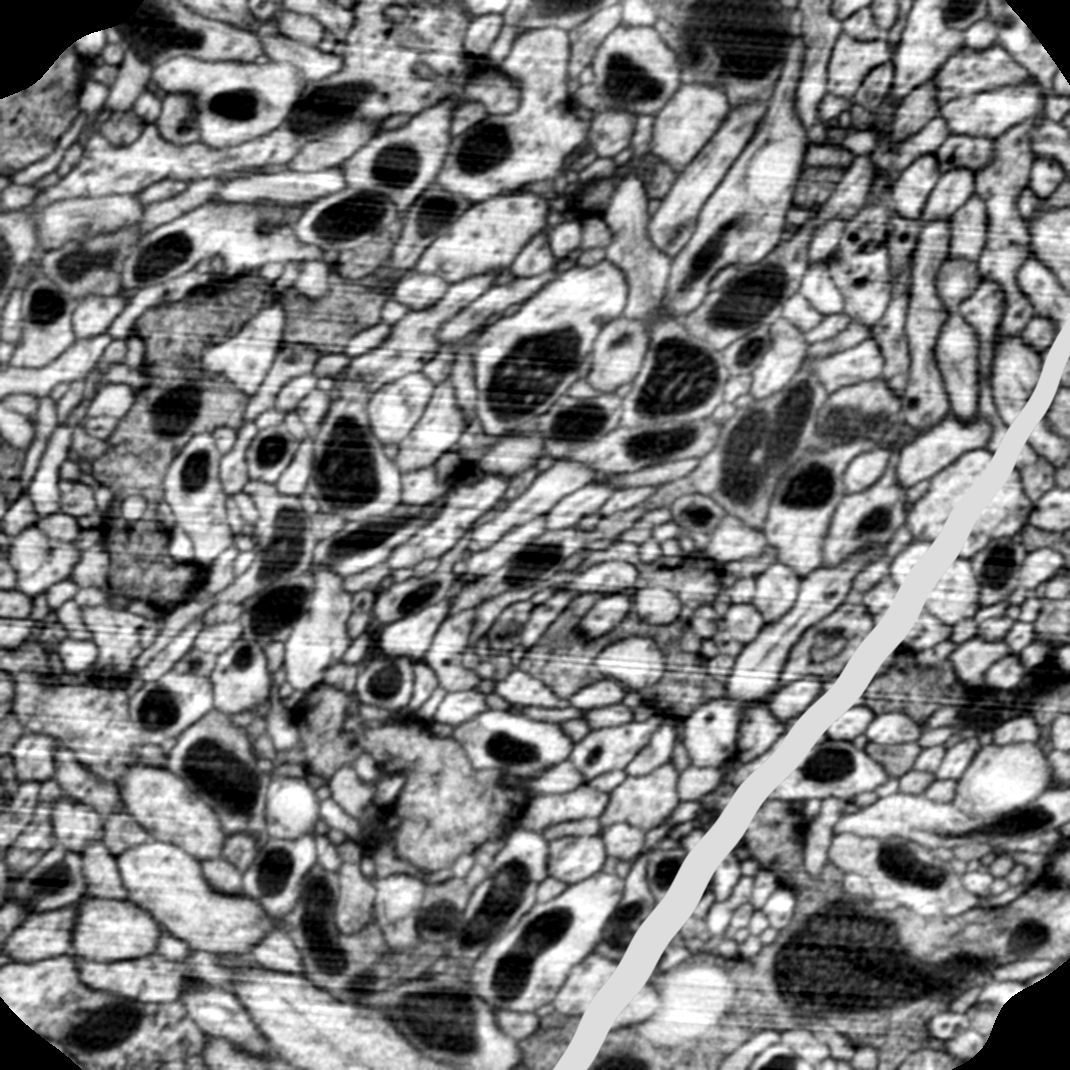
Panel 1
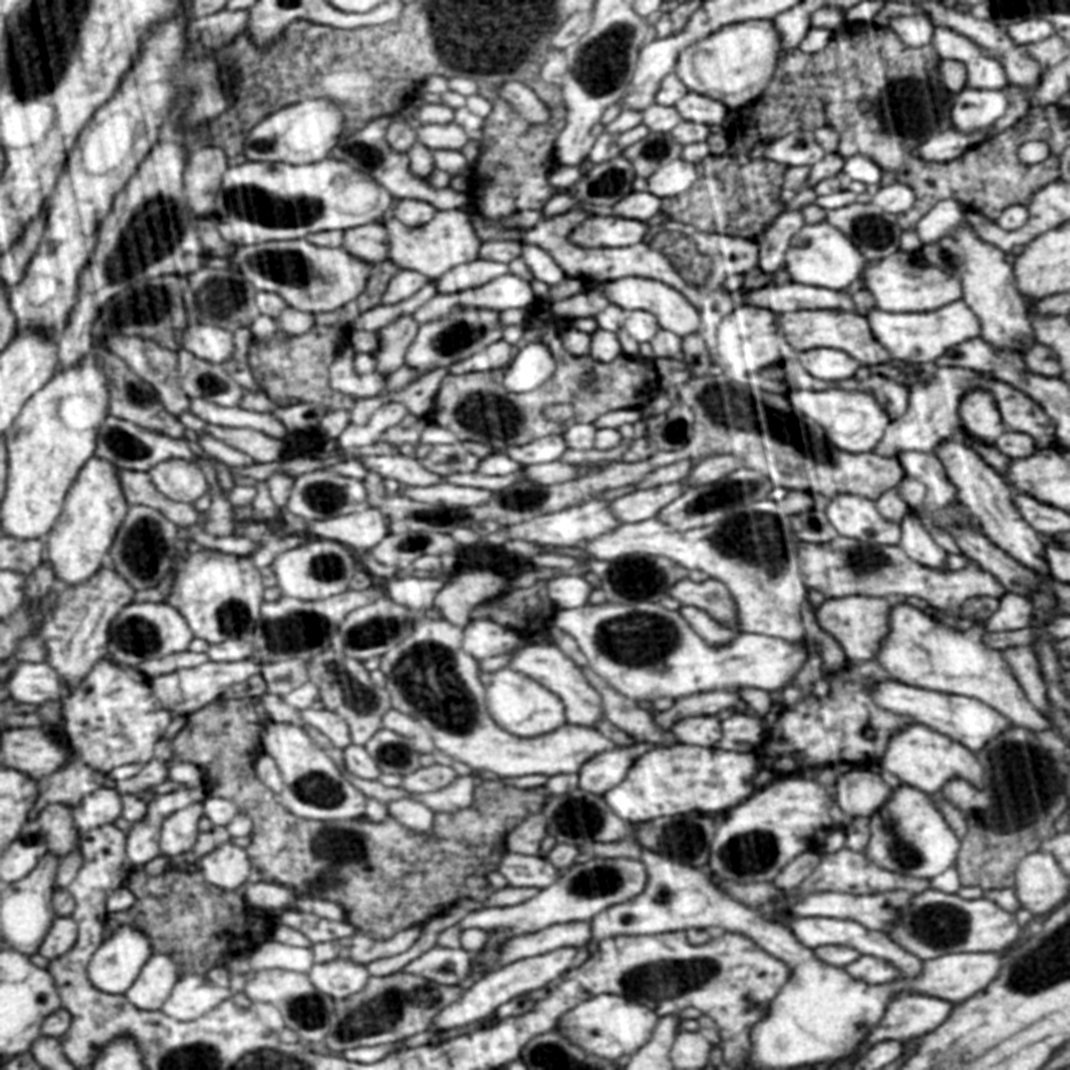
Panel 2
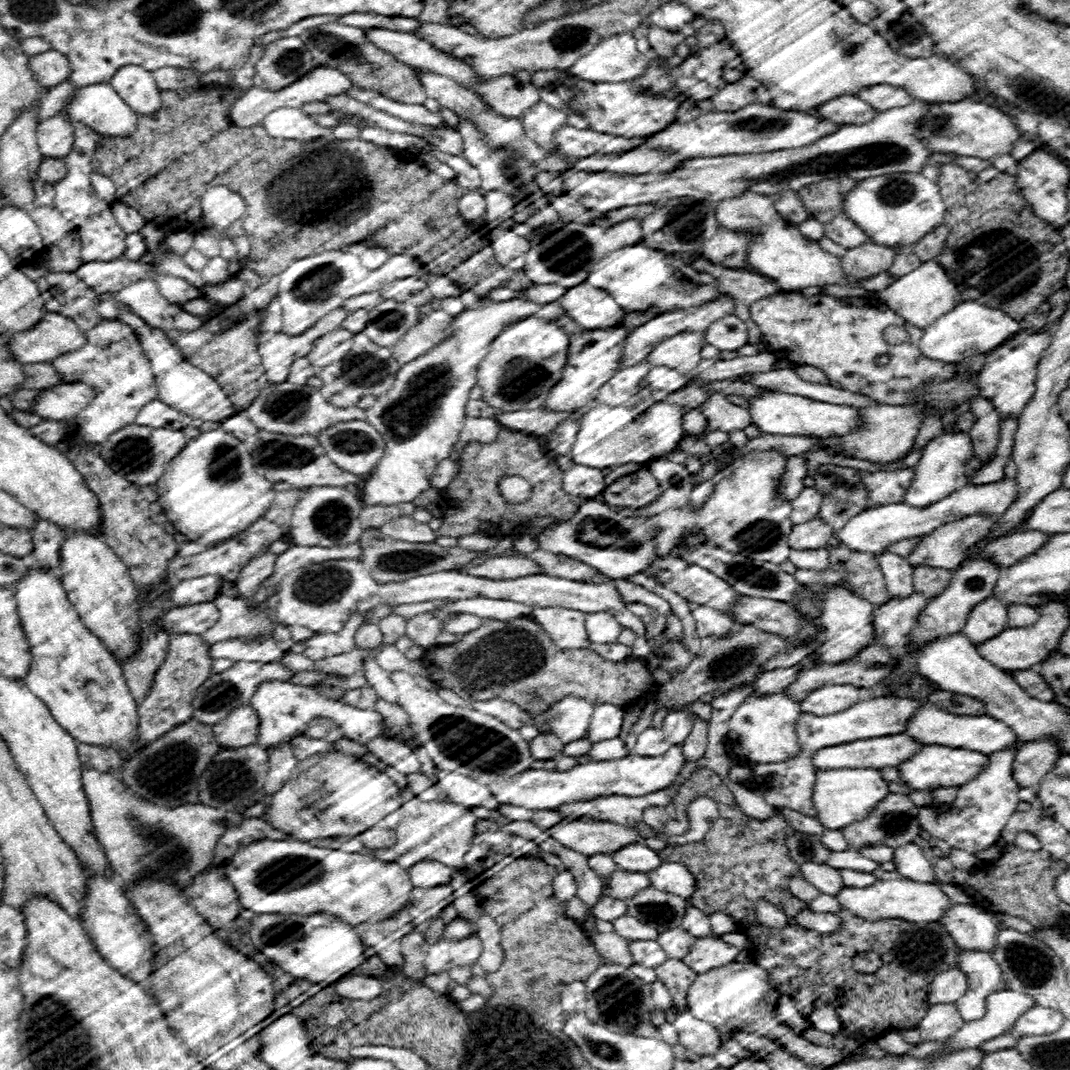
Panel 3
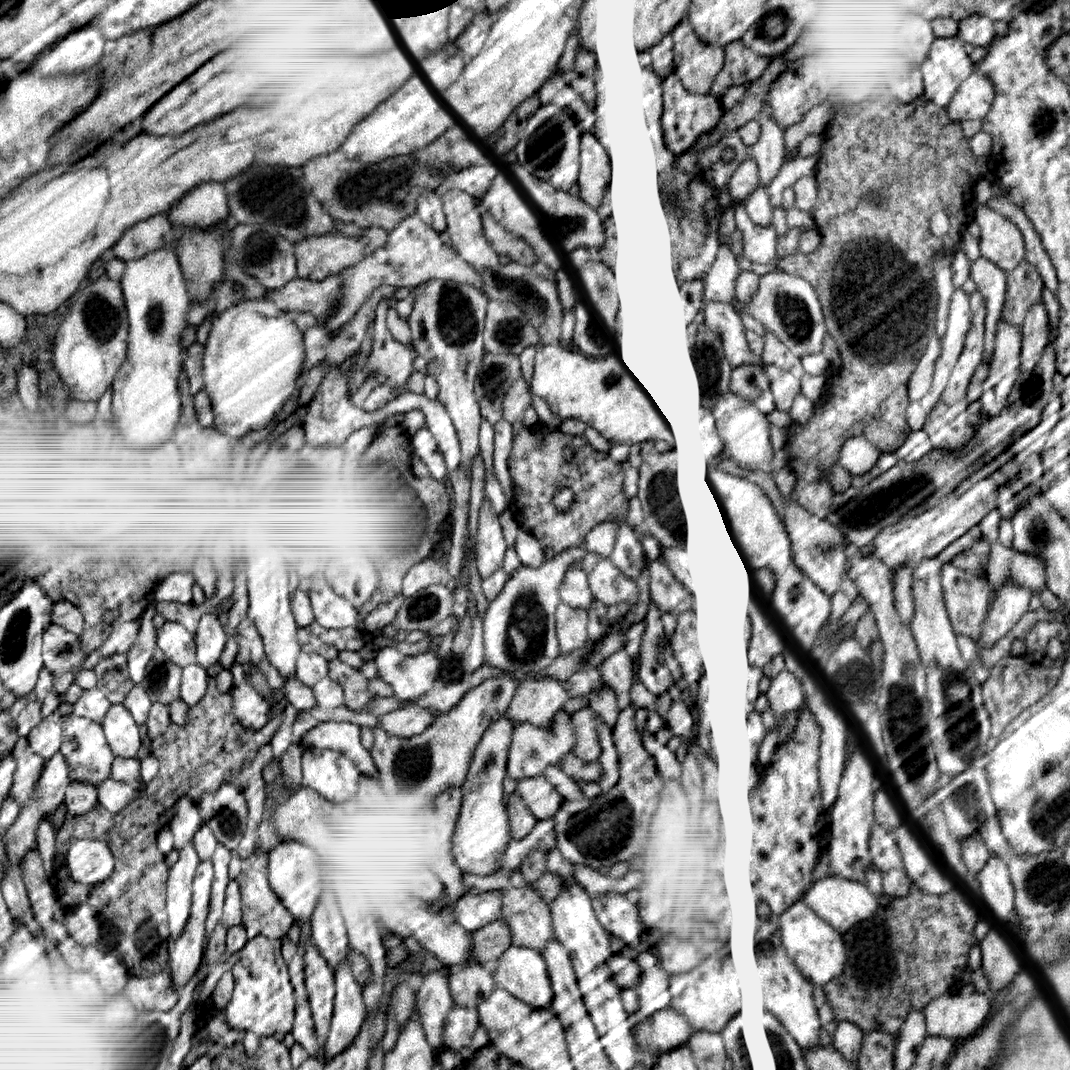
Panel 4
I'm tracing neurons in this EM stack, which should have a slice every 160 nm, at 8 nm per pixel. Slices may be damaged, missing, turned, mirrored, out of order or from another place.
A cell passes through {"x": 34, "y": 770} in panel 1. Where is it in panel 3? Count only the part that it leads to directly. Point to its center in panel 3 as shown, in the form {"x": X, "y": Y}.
{"x": 62, "y": 401}

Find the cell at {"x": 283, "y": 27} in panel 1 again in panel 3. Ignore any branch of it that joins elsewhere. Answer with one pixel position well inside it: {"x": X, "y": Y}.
{"x": 672, "y": 15}

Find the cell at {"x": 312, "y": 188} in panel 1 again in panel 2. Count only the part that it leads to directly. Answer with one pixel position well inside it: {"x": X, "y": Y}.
{"x": 482, "y": 999}

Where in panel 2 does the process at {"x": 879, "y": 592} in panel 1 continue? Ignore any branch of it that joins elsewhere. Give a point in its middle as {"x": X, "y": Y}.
{"x": 773, "y": 243}

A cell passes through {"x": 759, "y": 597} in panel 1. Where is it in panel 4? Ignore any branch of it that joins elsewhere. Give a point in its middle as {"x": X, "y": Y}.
{"x": 270, "y": 603}

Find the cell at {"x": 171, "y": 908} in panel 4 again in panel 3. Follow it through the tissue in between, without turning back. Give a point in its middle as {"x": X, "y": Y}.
{"x": 914, "y": 900}

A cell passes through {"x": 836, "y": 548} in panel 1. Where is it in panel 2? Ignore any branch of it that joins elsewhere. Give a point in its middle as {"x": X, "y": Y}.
{"x": 805, "y": 330}

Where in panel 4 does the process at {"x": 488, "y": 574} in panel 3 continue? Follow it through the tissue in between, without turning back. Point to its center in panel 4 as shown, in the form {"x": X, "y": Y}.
{"x": 491, "y": 545}

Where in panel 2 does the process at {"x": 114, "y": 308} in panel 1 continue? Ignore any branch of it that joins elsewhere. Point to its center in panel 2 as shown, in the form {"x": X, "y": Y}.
{"x": 339, "y": 978}

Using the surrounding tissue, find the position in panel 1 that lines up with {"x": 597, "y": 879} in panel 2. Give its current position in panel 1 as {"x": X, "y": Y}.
{"x": 352, "y": 223}

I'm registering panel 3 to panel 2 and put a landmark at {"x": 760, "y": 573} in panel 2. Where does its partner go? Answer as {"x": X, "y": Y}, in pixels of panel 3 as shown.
{"x": 760, "y": 489}

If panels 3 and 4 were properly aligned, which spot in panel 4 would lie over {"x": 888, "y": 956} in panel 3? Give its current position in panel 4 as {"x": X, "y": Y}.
{"x": 137, "y": 918}

